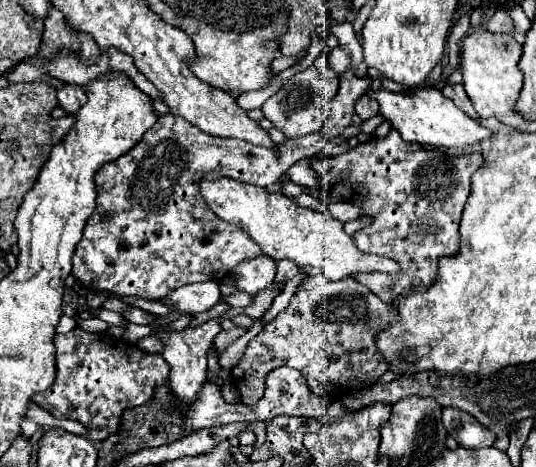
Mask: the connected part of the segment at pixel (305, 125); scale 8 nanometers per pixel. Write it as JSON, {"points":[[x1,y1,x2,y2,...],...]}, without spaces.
{"points":[[309,66,303,72,297,72,293,78,289,78,279,92,275,92,271,98,267,98,261,106,263,116,275,126,279,128,287,138,299,138,305,134,311,134,315,130,321,128,321,124,327,118,327,106,329,102,335,98,339,90,339,76,335,72,331,72,331,82,327,82,315,66]]}

